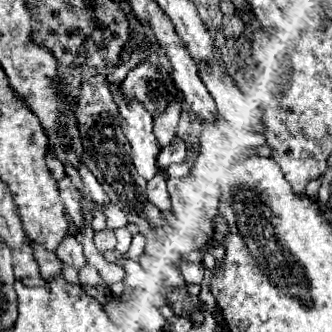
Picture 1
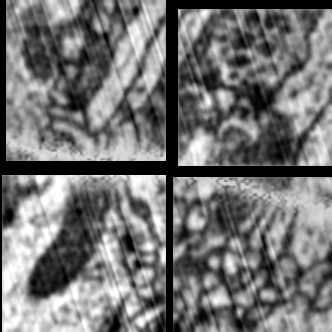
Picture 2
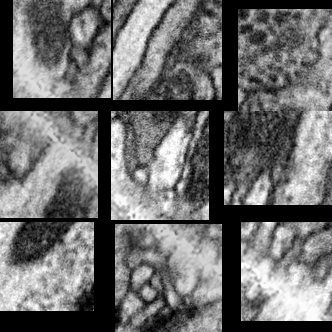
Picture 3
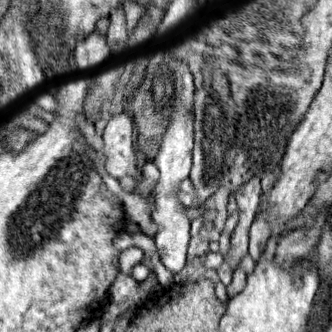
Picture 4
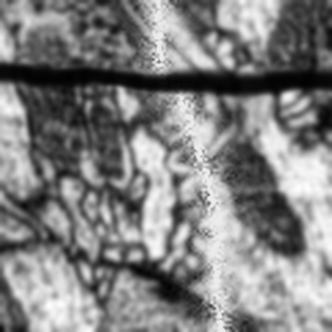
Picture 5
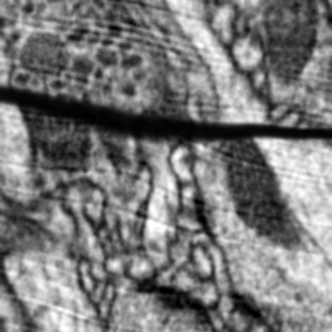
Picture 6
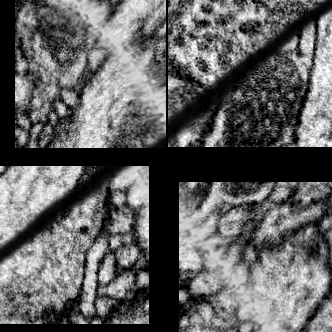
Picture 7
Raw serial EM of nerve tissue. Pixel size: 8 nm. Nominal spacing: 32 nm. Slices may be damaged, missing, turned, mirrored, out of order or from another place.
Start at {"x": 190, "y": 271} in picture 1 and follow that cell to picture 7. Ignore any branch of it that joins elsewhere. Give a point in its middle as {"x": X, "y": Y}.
{"x": 108, "y": 270}

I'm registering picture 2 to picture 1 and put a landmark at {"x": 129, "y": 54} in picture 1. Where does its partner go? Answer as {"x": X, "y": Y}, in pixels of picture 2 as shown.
{"x": 209, "y": 71}

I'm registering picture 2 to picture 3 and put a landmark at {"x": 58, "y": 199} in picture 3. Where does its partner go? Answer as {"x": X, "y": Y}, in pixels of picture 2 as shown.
{"x": 77, "y": 208}

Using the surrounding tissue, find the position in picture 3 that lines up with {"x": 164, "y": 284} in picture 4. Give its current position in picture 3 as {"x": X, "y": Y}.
{"x": 173, "y": 307}

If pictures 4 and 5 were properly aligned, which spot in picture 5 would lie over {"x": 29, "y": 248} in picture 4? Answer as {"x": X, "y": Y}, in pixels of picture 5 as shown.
{"x": 287, "y": 254}

